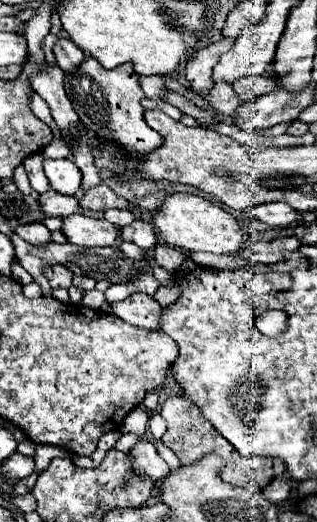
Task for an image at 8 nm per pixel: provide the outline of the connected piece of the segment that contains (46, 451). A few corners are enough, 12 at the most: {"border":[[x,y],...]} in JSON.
{"border":[[41,444],[35,470],[43,472],[53,458],[73,458],[65,448]]}

